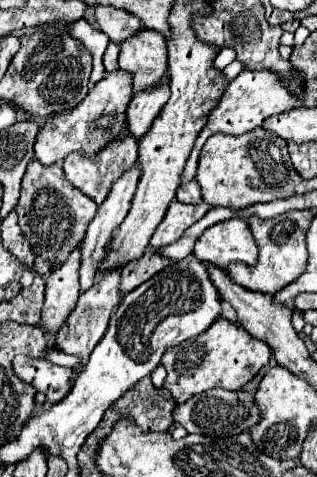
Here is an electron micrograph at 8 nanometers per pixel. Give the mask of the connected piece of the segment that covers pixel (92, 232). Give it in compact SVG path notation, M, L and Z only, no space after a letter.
M135 165L129 171L125 171L113 183L109 197L99 205L97 215L91 221L91 225L87 229L87 235L85 235L85 241L81 245L81 267L79 267L79 287L81 287L81 291L87 291L87 289L91 289L95 285L97 273L101 273L101 259L105 259L105 247L109 247L109 235L113 235L113 231L121 225L121 219L125 219L125 215L127 215L127 211L131 207L131 199L133 199L133 193L135 193L139 175L141 175L139 165Z

